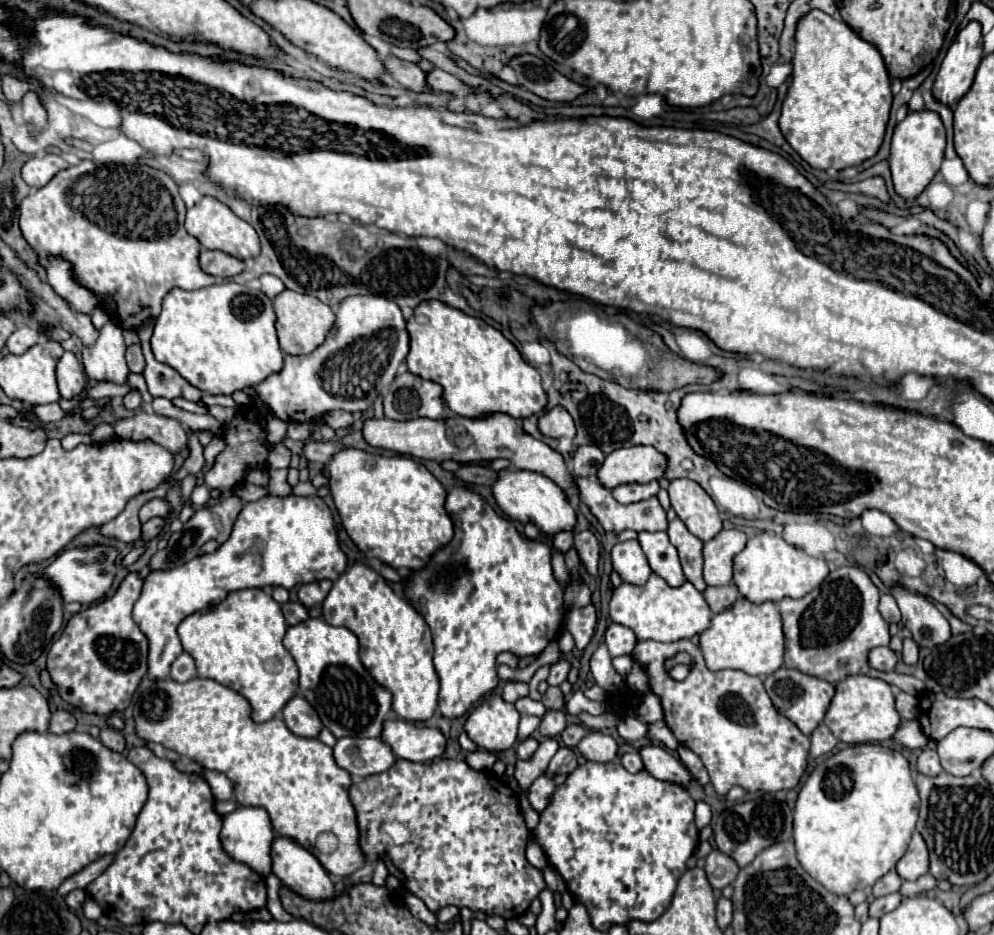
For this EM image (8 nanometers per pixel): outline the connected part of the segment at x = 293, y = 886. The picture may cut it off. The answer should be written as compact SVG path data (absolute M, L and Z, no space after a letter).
M275 838L271 848L273 874L295 894L307 900L333 900L335 886L319 860L289 838Z

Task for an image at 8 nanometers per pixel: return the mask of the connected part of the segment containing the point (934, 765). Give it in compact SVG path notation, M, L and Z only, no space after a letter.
M923 748L923 752L919 754L919 760L917 760L917 770L925 776L937 776L941 774L941 764L939 764L939 756L935 750L929 750L929 748Z

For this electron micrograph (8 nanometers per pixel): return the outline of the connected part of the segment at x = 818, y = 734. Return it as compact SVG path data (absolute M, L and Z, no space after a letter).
M821 724L811 734L811 750L809 750L809 756L811 758L819 758L819 756L831 752L835 748L835 744L837 744L837 738L831 734L831 730L825 724Z

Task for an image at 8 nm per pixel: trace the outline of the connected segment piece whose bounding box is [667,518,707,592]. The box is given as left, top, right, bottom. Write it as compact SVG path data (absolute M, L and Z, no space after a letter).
M675 518L669 522L669 528L667 528L667 534L671 538L671 544L677 548L679 552L679 558L681 558L681 566L683 566L683 572L685 572L685 578L699 590L699 592L705 592L707 584L701 576L701 566L703 566L703 556L701 556L701 548L703 548L703 542L693 536L687 526Z

